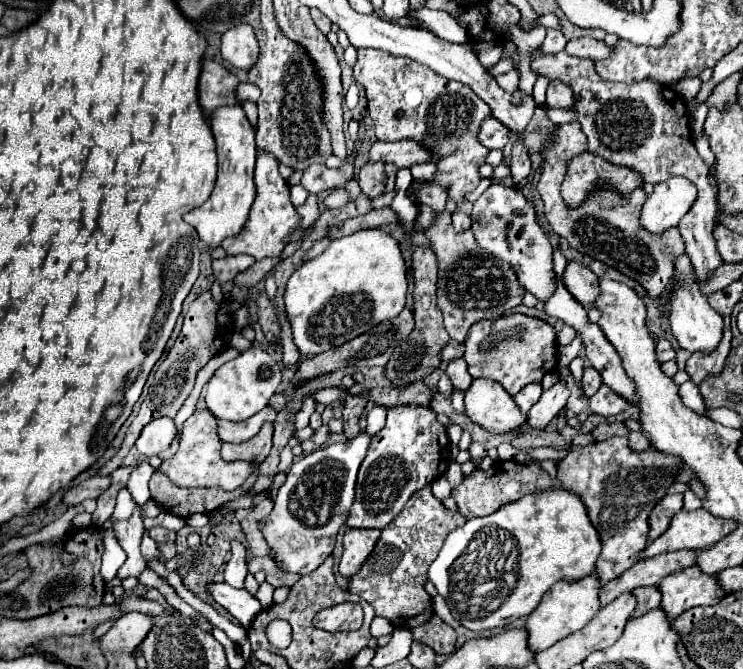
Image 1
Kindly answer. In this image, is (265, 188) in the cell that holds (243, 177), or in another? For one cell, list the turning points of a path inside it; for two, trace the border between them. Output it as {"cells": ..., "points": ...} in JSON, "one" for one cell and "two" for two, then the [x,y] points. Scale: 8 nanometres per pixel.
{"cells":"two","points":[[238,236],[238,233],[244,228],[246,221],[248,221],[252,203],[254,203],[256,198],[254,177],[258,153]]}

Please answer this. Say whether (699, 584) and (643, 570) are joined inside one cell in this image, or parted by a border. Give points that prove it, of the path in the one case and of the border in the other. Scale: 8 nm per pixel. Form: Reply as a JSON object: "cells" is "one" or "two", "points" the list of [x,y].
{"cells":"two","points":[[658,586],[665,578],[668,578],[670,575],[676,574],[678,571],[683,571],[684,569],[693,567],[696,564]]}

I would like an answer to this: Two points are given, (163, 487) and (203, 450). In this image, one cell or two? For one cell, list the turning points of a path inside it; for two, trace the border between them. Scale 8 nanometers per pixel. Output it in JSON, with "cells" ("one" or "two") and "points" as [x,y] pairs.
{"cells":"two","points":[[158,470],[161,473],[165,473],[172,480],[172,483],[180,487],[216,486],[221,487],[224,491],[232,492],[245,483],[255,467]]}

